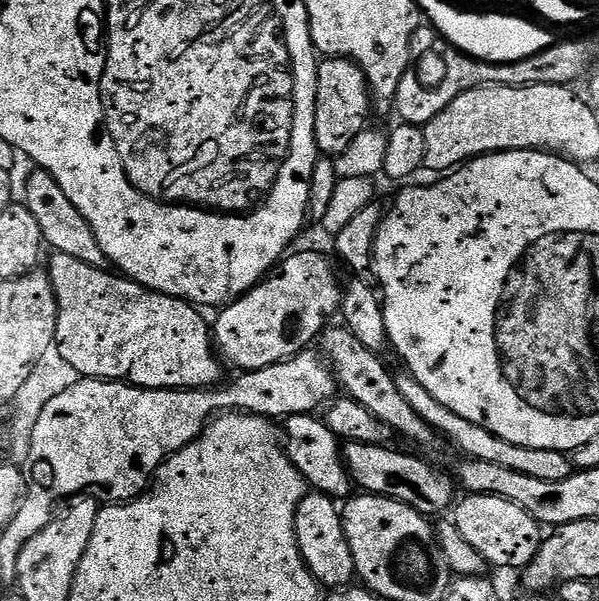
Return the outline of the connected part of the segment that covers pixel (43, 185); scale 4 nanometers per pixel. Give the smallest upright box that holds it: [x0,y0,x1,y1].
[23,168,107,269]

